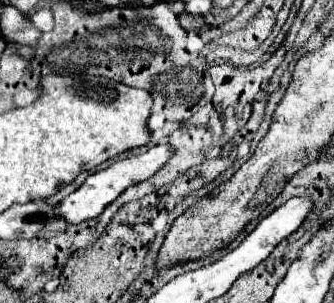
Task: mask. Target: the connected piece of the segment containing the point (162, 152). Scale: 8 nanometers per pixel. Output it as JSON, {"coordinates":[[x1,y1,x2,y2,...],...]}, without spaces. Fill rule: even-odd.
{"coordinates":[[159,144,159,146,155,146,155,148,149,148,149,150,143,152,143,154,133,154,133,156,129,156,129,158,117,160,113,166,109,166,109,168,105,168,105,170,101,170,101,172,91,174,79,190,75,190,73,194,69,194,69,196,57,206,59,216,65,218,67,222,73,222,73,224,83,222,83,220,89,220,89,218,97,218,123,190,127,190,129,186,135,186,135,184,139,184,139,182,151,178,153,174,157,174,157,172,165,166,165,162,169,160,171,154,173,154,173,148,171,148,169,144]]}

